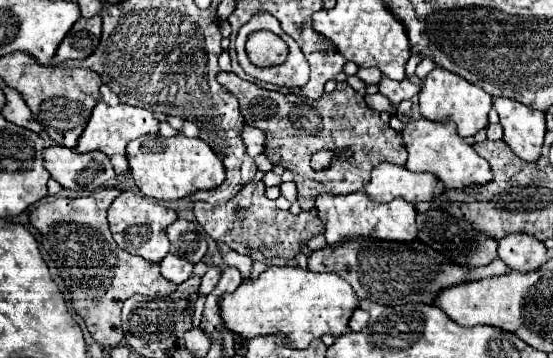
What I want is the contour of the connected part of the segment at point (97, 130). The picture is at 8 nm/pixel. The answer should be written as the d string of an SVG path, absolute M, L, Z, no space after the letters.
M99 101L91 113L91 119L83 131L83 135L77 141L75 153L89 153L89 151L101 151L105 153L115 169L115 177L119 179L119 183L125 183L129 179L129 165L127 165L127 157L125 157L125 145L131 139L137 139L145 133L157 133L159 131L159 121L153 117L151 111L141 109L141 107L131 107L131 105L123 105L119 103L117 107L109 107L107 103Z

